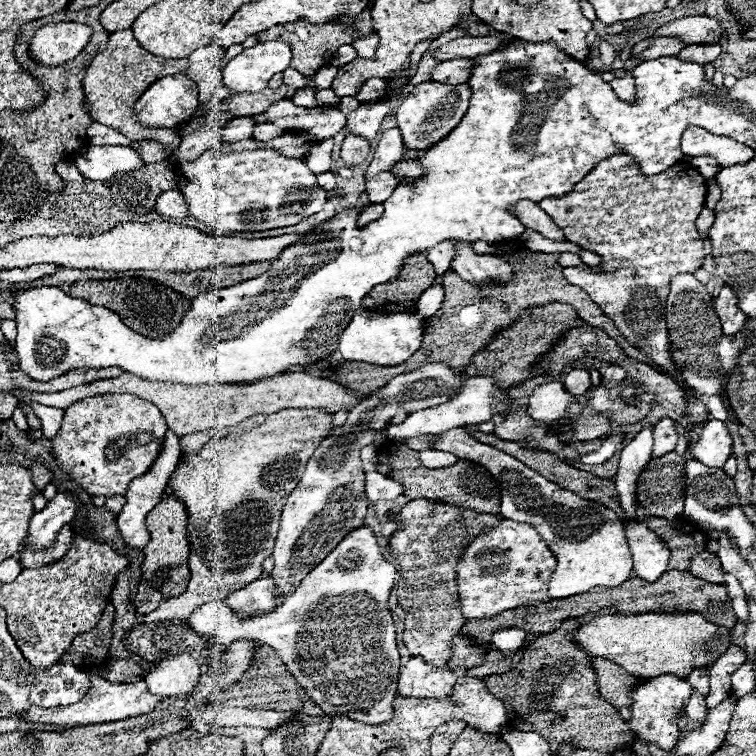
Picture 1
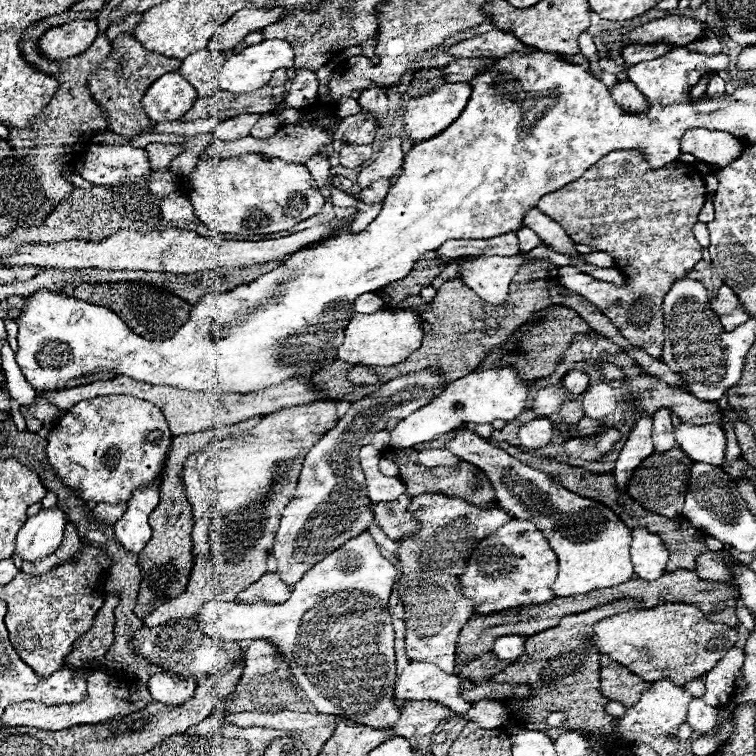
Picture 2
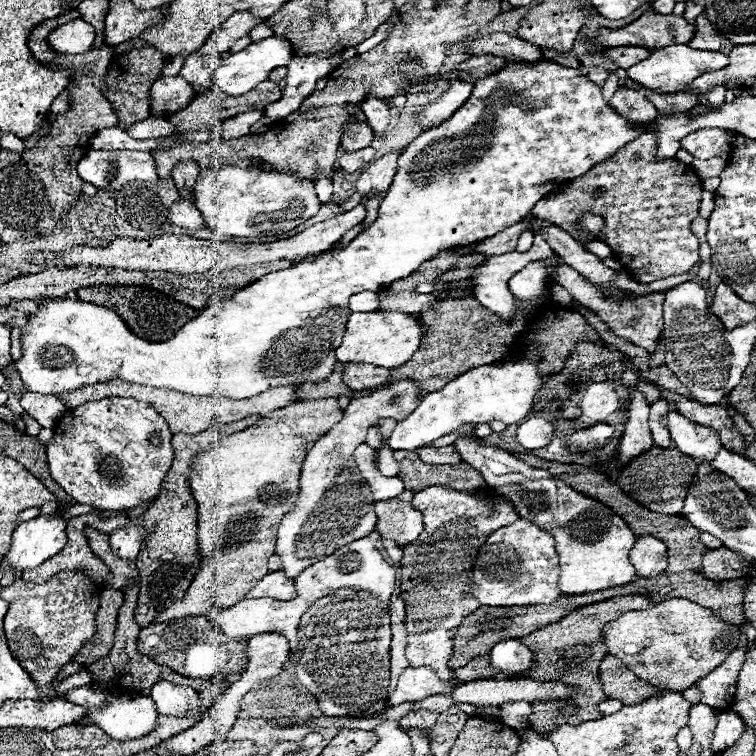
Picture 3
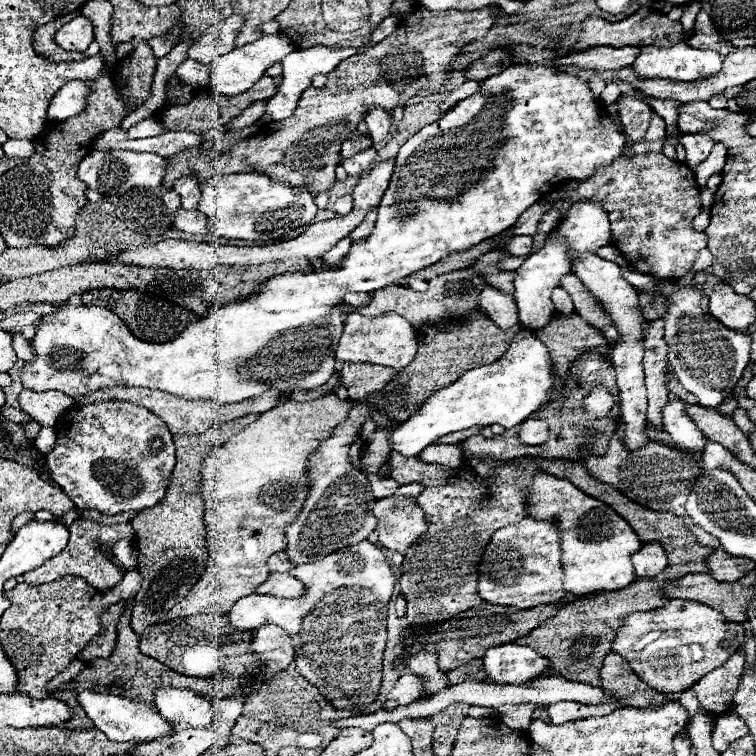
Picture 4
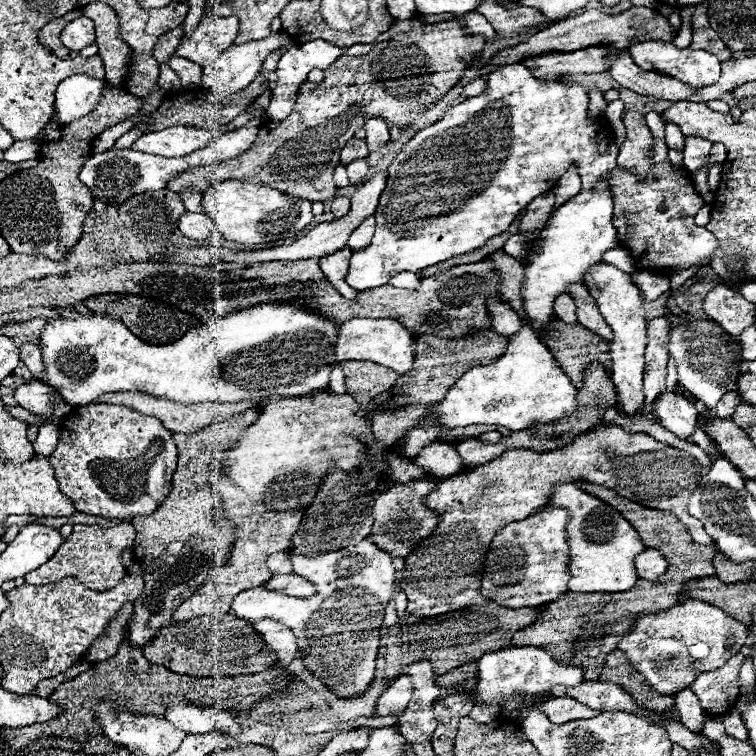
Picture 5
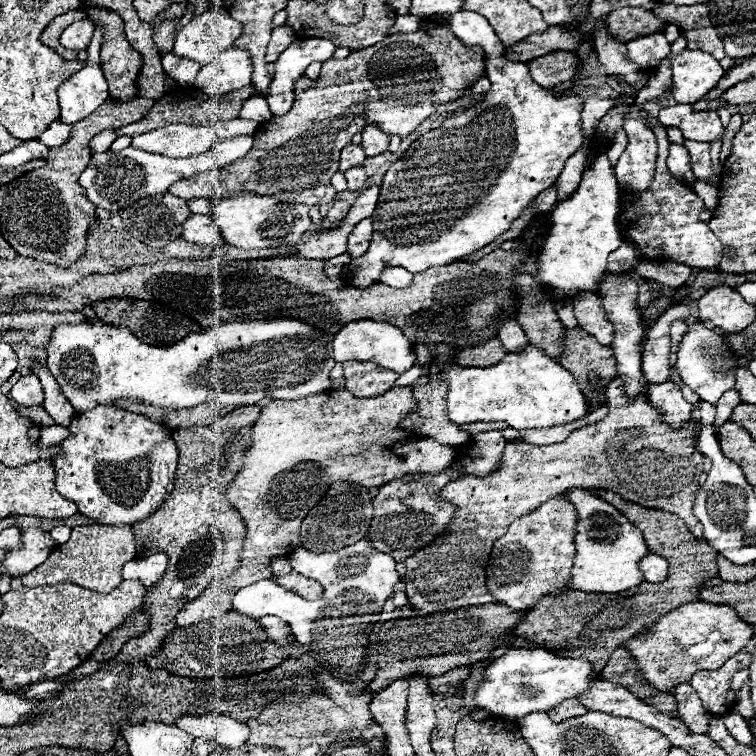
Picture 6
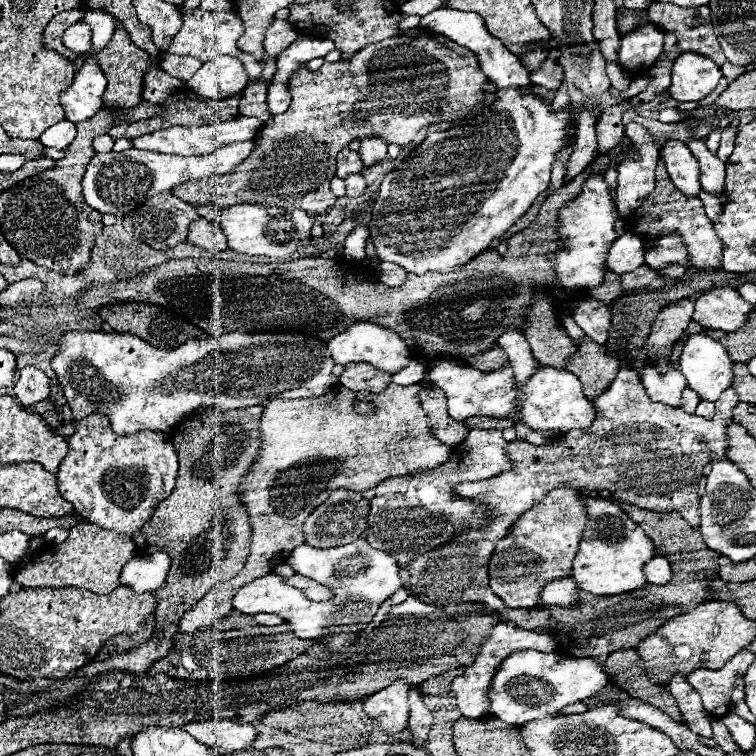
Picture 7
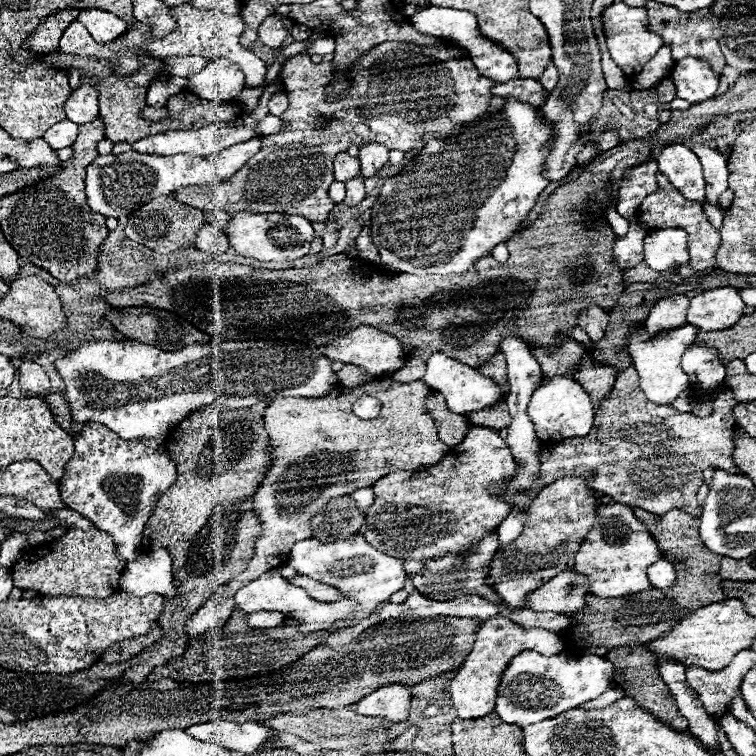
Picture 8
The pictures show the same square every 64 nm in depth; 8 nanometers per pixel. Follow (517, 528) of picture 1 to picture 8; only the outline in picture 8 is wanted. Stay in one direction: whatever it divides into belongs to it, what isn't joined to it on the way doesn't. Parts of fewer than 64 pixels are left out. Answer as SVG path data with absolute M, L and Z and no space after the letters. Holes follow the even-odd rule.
M560 478L534 498L528 506L528 522L524 522L520 538L510 542L504 550L498 550L490 564L490 582L508 606L520 608L536 586L542 586L548 578L564 570L572 570L574 556L594 526L594 512L600 504L602 500L586 486L584 478Z

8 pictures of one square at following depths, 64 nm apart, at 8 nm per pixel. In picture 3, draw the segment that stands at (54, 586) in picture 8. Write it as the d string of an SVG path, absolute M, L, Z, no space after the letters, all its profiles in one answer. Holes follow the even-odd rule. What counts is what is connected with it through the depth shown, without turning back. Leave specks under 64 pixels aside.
M94 510L94 512L82 514L82 516L70 518L70 520L68 520L68 526L66 526L68 542L66 542L64 550L62 550L60 554L56 554L56 556L48 558L48 562L40 564L38 568L26 570L26 572L22 574L22 578L24 578L24 580L30 580L30 582L36 582L36 584L42 584L42 582L46 582L48 578L52 578L52 574L56 574L56 572L60 572L60 570L82 570L82 572L84 572L86 576L90 576L96 584L104 584L104 582L106 582L106 578L108 578L108 568L106 568L106 564L104 564L98 556L94 556L94 554L92 554L90 546L86 544L84 528L86 528L86 526L92 526L92 528L96 528L96 530L100 530L100 532L112 534L112 532L114 532L116 528L120 528L124 522L126 522L126 516L114 516L114 518L108 518L108 520L106 520L106 518L102 518L102 516L100 516L100 510Z

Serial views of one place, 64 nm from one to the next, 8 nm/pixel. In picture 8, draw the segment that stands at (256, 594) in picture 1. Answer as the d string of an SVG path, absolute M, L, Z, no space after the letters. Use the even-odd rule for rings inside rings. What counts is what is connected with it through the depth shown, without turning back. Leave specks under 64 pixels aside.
M296 576L290 580L294 586L300 586L308 592L310 598L318 600L318 602L336 602L342 598L342 592L332 588L332 586L324 586L322 582L316 582L312 578L304 578L304 576Z

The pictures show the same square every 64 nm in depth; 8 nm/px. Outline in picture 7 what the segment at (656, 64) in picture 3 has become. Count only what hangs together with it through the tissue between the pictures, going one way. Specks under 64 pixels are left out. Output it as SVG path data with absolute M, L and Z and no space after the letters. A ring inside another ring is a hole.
M642 26L628 36L620 36L618 61L624 69L638 71L656 62L664 50L664 33L654 26ZM684 52L674 62L670 93L680 102L697 102L712 93L723 74L716 62L704 54Z

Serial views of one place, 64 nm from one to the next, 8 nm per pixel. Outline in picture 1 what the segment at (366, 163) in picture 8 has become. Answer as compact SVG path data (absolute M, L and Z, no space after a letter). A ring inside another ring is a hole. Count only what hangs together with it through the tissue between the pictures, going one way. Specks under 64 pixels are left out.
M370 78L368 82L364 82L364 86L358 90L356 98L360 102L380 102L386 96L386 82L382 78Z

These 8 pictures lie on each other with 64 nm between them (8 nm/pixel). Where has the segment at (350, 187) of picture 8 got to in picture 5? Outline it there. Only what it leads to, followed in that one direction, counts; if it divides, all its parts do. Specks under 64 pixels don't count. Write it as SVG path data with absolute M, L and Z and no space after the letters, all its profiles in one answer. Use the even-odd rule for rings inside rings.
M360 158L356 162L350 162L346 166L346 170L348 170L348 178L350 178L352 184L358 184L364 178L368 178L368 162L366 162L366 158Z

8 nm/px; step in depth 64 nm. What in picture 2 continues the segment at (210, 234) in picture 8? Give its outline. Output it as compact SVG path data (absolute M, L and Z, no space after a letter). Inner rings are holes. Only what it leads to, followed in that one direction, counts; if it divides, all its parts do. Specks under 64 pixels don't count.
M172 192L168 198L164 198L160 210L166 220L174 220L174 222L194 222L196 218L192 204L180 192Z

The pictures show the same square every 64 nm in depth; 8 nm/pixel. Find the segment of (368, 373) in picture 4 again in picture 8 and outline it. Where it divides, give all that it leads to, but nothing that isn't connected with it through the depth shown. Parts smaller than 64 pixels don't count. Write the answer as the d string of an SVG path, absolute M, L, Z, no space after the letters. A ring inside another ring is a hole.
M346 364L336 376L342 386L362 386L372 380L372 376L366 370L362 370L360 366L352 366L352 364Z

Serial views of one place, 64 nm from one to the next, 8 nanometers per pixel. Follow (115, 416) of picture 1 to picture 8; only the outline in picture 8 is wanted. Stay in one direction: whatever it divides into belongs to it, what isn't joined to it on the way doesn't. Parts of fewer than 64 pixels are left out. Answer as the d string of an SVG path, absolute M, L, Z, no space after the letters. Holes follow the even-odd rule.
M86 422L84 428L74 438L74 454L66 462L66 470L58 486L64 498L64 504L68 504L68 508L76 510L78 514L84 514L84 518L88 518L96 528L114 536L120 558L124 558L126 562L132 562L140 556L140 540L142 540L144 524L150 518L160 494L168 490L172 482L176 482L176 462L172 462L172 456L168 454L168 450L164 450L164 440L144 438L144 440L124 442L104 424Z

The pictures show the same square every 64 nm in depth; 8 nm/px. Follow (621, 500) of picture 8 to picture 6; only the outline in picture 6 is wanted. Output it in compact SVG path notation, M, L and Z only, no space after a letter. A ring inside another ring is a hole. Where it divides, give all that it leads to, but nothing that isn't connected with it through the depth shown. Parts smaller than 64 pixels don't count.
M618 378L608 384L606 398L606 420L574 430L560 444L532 446L508 442L498 470L488 476L458 478L440 490L440 500L452 502L456 512L444 534L406 560L402 584L412 608L420 614L432 614L496 602L494 596L486 592L486 562L494 540L498 540L520 514L536 510L540 502L568 488L614 490L624 500L644 508L674 512L698 540L704 540L702 526L692 514L694 494L702 474L702 456L692 438L696 422L690 420L686 428L672 430L646 396L638 396L630 402ZM728 390L728 392L718 400L718 404L716 404L716 422L714 422L714 428L718 428L718 426L722 426L724 422L728 422L730 416L732 416L732 410L734 410L740 402L742 402L740 394L738 394L736 390Z

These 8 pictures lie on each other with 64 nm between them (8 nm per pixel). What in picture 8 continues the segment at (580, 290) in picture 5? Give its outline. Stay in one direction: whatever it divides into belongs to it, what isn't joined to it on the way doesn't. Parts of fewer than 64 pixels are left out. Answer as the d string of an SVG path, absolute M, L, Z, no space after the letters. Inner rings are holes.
M600 306L584 308L584 310L580 310L580 318L576 318L576 324L592 338L592 342L600 342L604 338L604 330L609 321L608 312L600 310Z

